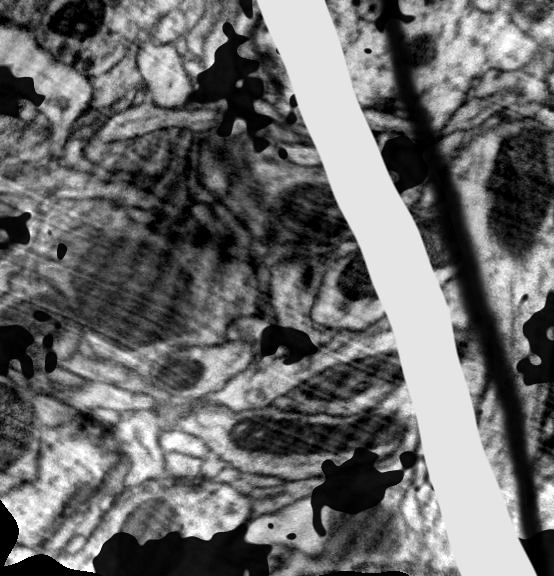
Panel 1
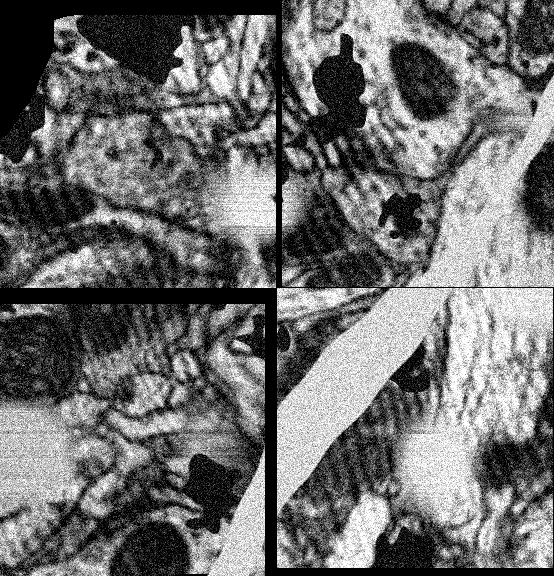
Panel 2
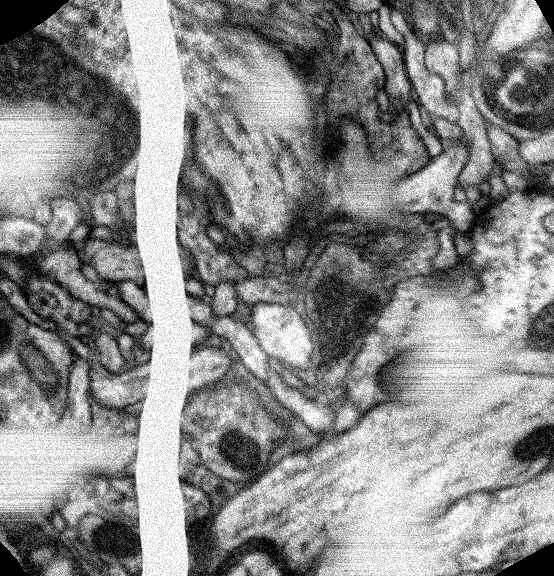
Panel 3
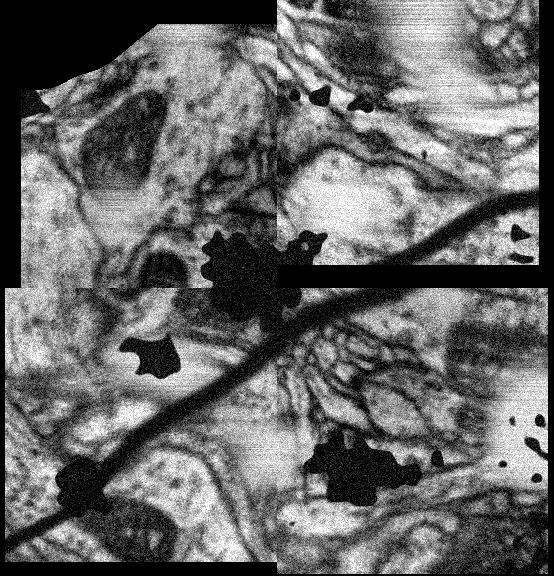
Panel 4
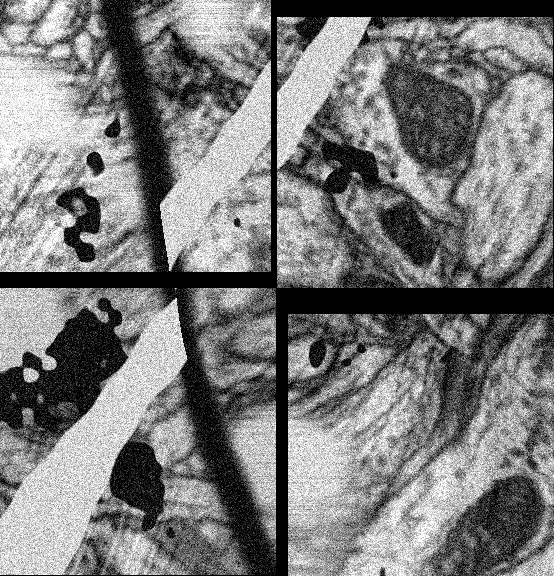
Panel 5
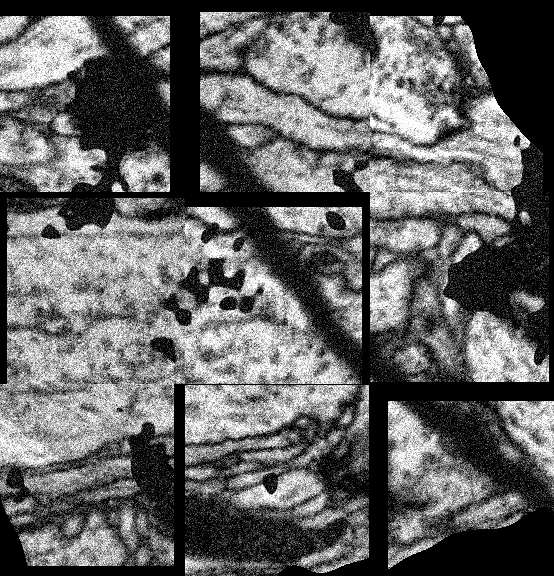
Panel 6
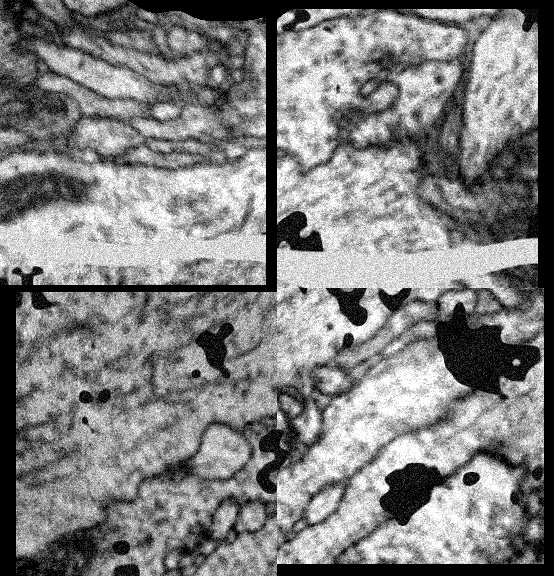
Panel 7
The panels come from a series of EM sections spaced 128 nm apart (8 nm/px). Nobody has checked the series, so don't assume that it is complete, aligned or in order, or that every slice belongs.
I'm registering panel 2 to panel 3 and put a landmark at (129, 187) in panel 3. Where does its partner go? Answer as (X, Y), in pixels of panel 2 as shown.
(97, 357)

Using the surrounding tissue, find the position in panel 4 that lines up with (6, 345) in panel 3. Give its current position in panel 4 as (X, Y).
(361, 533)

